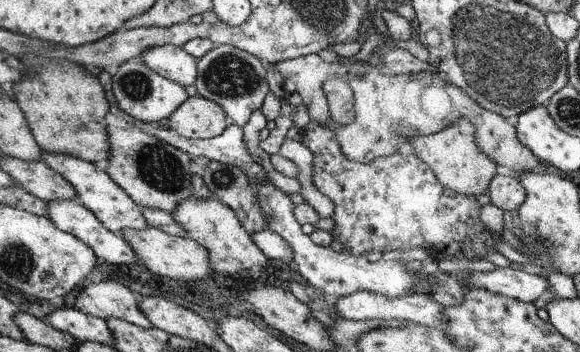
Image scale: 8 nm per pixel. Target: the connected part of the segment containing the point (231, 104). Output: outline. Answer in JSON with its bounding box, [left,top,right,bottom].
[195,44,270,127]

